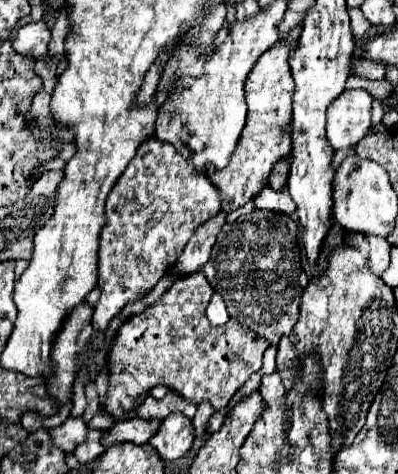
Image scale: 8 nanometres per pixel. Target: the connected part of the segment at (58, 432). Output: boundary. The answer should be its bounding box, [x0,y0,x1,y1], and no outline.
[48,417,88,453]

